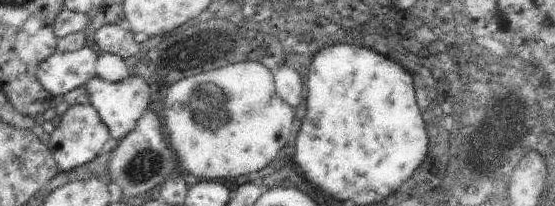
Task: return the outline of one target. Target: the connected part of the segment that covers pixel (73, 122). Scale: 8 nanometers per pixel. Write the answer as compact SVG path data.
M91 104L73 105L55 119L55 125L48 147L56 160L59 172L67 172L91 162L103 151L102 148L110 137L108 126L105 126L99 113Z

